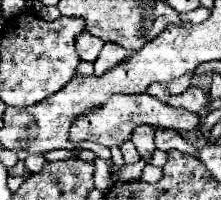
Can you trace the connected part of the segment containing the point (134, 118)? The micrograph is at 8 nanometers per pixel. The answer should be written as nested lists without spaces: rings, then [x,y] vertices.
[[[146,92],[144,94],[114,94],[106,104],[92,108],[92,110],[78,116],[70,126],[68,140],[72,144],[78,144],[82,140],[90,140],[90,142],[98,142],[98,144],[112,148],[112,146],[122,146],[122,142],[126,142],[130,138],[130,134],[134,132],[134,128],[140,124],[150,124],[154,128],[174,128],[174,130],[190,132],[200,126],[200,120],[202,120],[200,114],[184,112],[182,108],[172,108]]]

